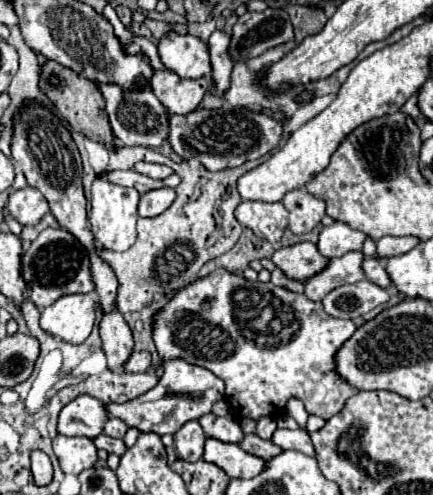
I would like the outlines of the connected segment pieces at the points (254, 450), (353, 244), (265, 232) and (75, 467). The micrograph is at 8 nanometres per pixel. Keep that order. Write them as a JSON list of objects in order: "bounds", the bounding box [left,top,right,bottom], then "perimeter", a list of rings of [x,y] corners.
[{"bounds":[239,435,283,459],"perimeter":[[[245,435],[243,443],[239,445],[243,451],[255,455],[255,457],[261,457],[261,459],[269,459],[269,457],[275,457],[277,453],[283,453],[281,447],[273,445],[273,441],[265,441],[265,439],[259,439],[257,435]]]},{"bounds":[317,221,367,257],"perimeter":[[[335,221],[331,227],[323,227],[317,247],[323,257],[343,257],[349,251],[361,251],[367,235],[351,229],[349,225]]]},{"bounds":[235,201,289,243],"perimeter":[[[241,201],[235,209],[235,217],[243,227],[249,227],[257,237],[275,243],[287,229],[289,213],[281,203]]]},{"bounds":[53,435,97,475],"perimeter":[[[57,435],[53,441],[53,451],[59,459],[63,473],[79,475],[81,471],[91,469],[97,461],[97,447],[87,437]]]}]

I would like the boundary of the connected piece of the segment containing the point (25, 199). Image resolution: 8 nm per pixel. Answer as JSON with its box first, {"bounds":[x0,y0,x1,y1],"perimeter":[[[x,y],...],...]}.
{"bounds":[7,187,49,225],"perimeter":[[[25,187],[25,189],[13,191],[9,195],[7,211],[21,225],[37,225],[41,221],[41,217],[49,211],[49,205],[39,189]]]}

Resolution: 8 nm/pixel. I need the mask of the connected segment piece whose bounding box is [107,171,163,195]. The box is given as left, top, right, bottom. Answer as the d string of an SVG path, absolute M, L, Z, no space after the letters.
M113 171L113 173L107 173L107 179L117 183L117 185L123 185L123 187L133 187L137 189L141 195L151 191L151 189L159 189L163 187L163 181L155 181L155 179L149 179L137 171Z

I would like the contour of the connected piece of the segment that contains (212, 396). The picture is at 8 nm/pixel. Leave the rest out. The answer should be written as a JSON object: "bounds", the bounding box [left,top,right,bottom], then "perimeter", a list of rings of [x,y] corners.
{"bounds":[107,359,223,435],"perimeter":[[[181,359],[165,361],[163,369],[165,369],[163,377],[151,391],[121,405],[111,403],[107,407],[109,415],[123,419],[129,427],[137,427],[143,433],[155,431],[159,435],[165,435],[165,433],[177,433],[177,429],[183,423],[199,419],[201,415],[211,411],[211,405],[215,401],[223,399],[223,381],[217,375],[213,375],[209,369],[185,363]]]}

